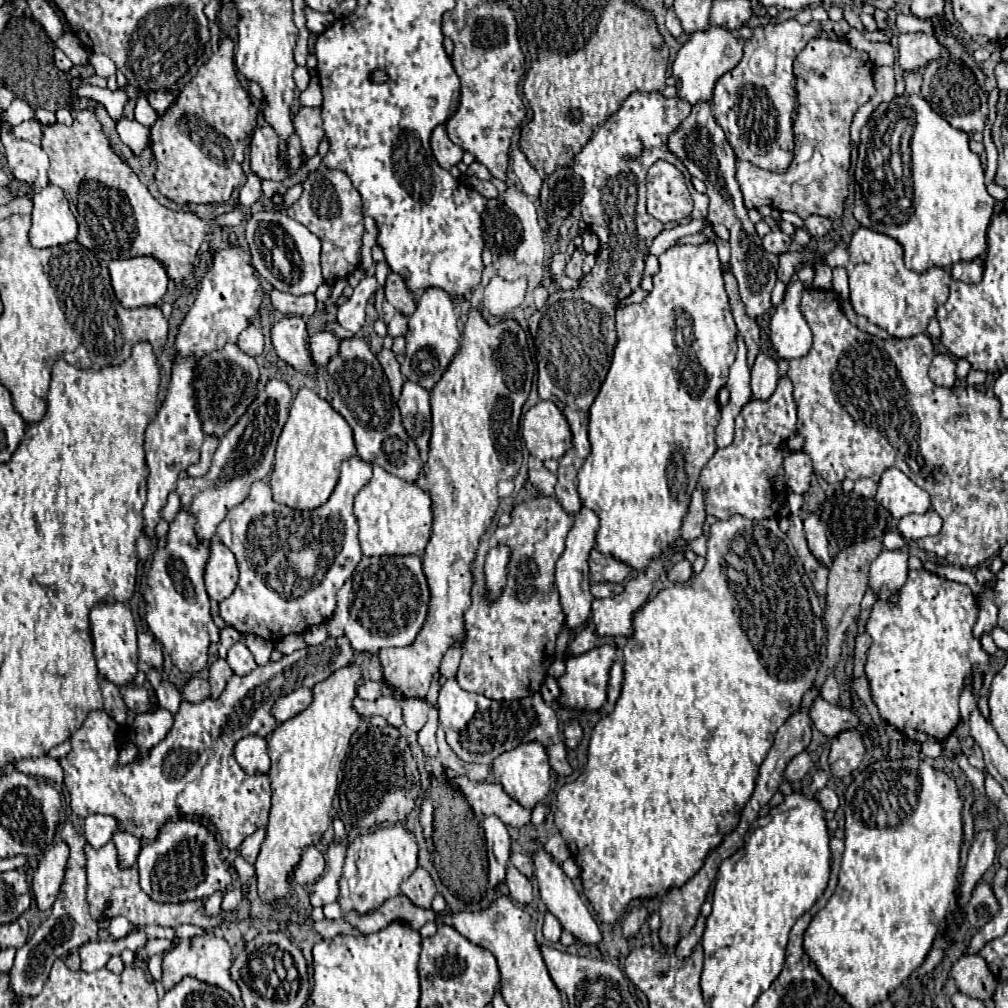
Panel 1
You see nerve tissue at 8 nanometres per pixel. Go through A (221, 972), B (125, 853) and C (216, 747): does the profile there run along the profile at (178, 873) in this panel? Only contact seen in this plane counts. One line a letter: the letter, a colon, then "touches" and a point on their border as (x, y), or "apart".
A: apart
B: touches (137, 855)
C: touches (163, 825)

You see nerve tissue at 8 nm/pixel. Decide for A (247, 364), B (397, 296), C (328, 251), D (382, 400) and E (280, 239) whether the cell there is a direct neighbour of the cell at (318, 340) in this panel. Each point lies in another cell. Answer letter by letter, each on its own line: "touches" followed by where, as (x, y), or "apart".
A: apart
B: apart
C: apart
D: touches (332, 357)
E: apart

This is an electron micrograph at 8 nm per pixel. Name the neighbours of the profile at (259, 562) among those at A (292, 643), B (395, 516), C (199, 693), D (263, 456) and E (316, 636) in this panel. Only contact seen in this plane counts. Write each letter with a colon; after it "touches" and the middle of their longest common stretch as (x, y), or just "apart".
A: touches (287, 635)
B: touches (356, 516)
C: apart
D: touches (235, 505)
E: touches (313, 625)

